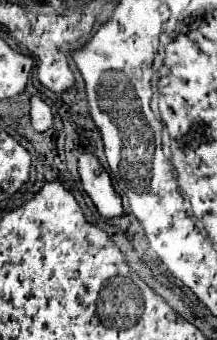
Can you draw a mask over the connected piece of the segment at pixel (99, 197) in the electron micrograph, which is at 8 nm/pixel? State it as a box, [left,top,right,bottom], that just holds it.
[79,154,123,218]

